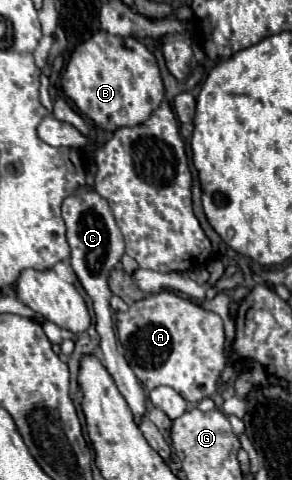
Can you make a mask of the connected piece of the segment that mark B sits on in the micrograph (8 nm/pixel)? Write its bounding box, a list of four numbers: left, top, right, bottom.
[61,29,165,131]

